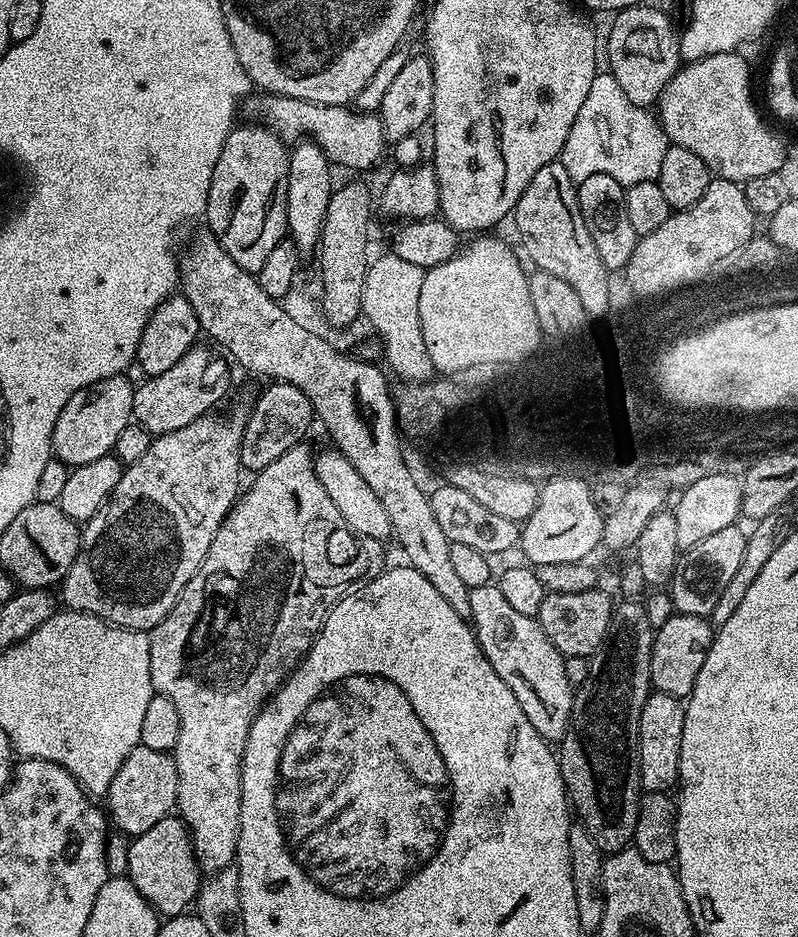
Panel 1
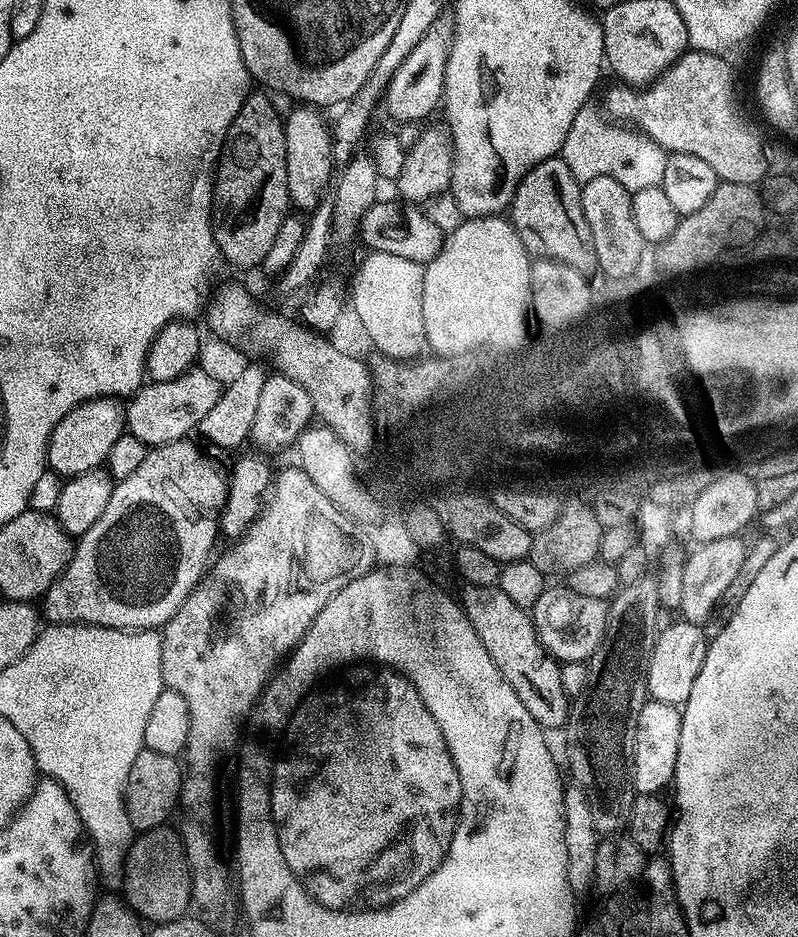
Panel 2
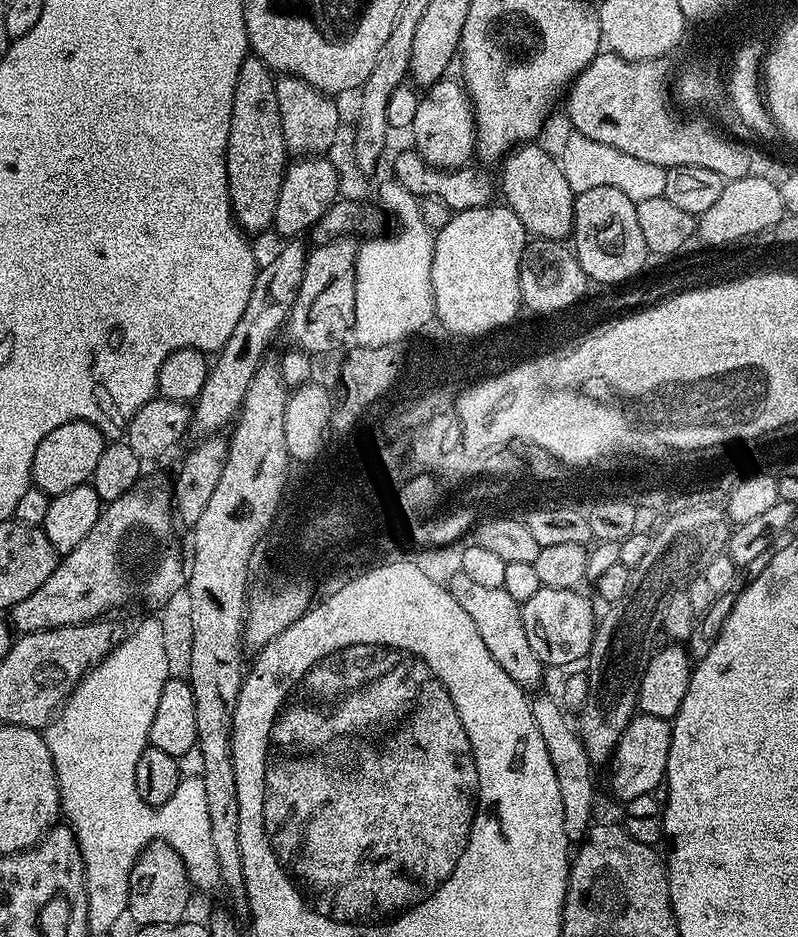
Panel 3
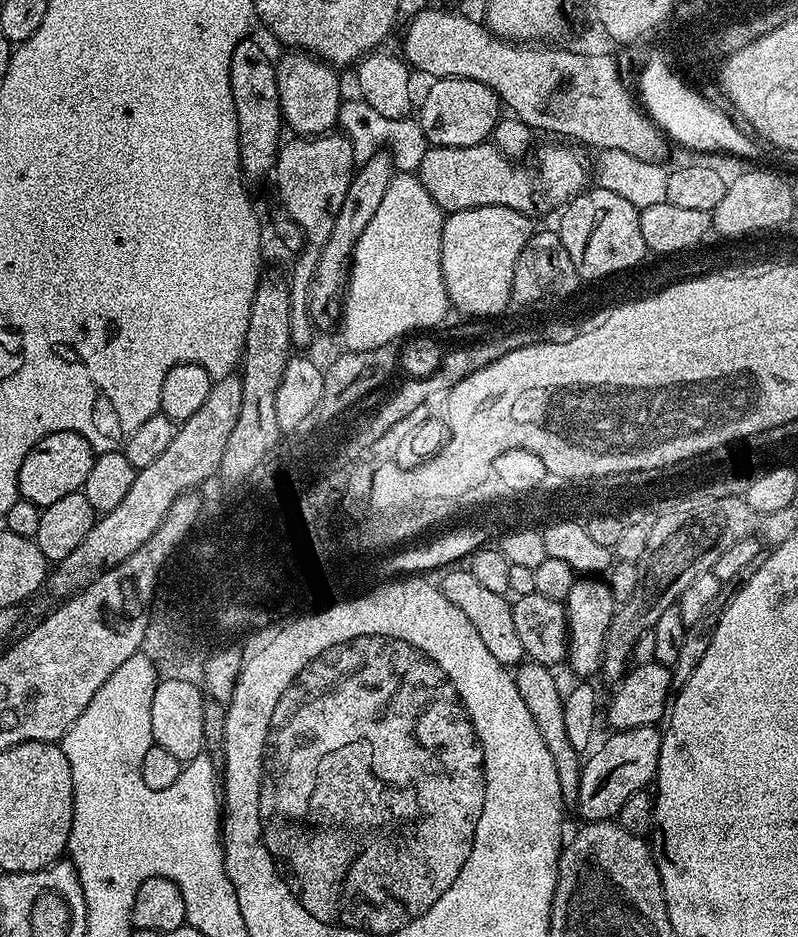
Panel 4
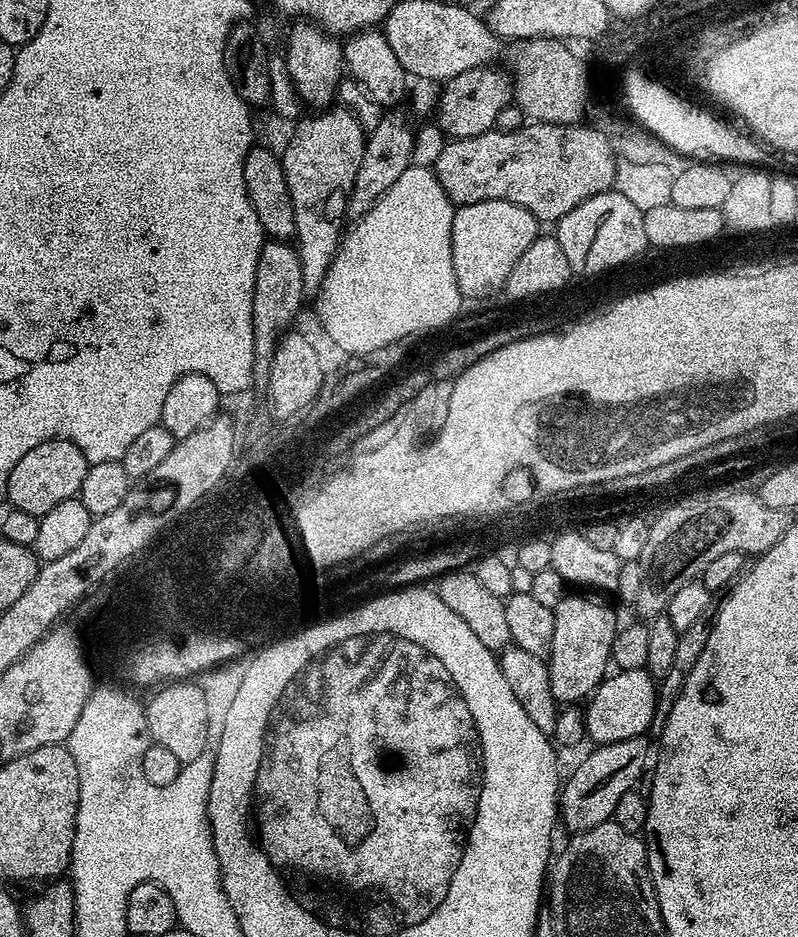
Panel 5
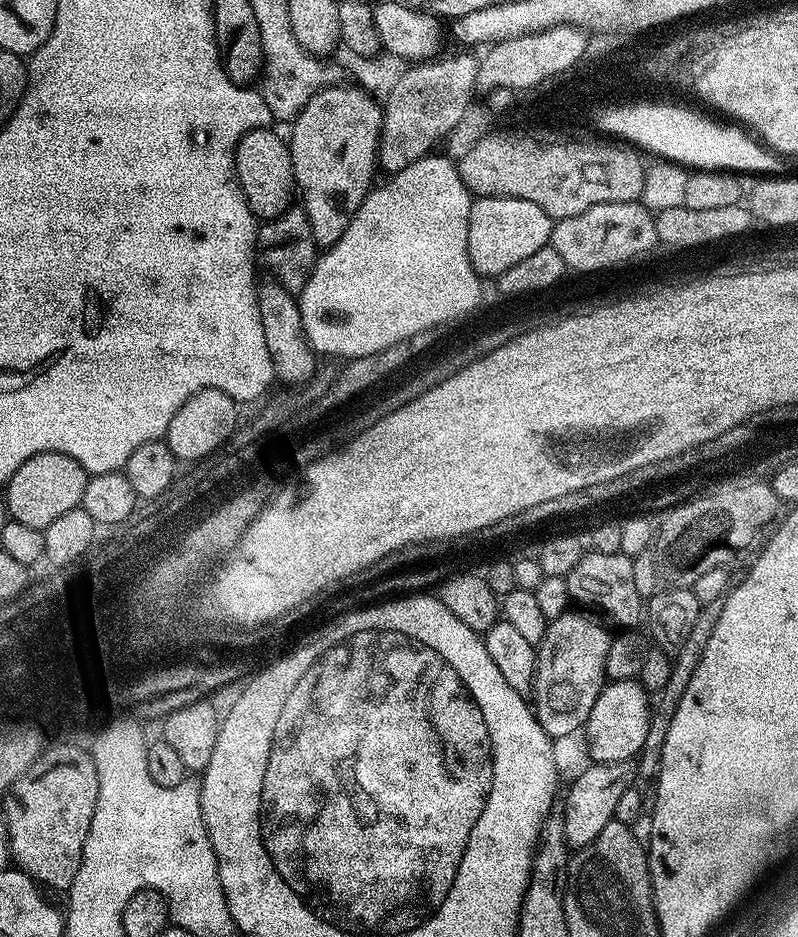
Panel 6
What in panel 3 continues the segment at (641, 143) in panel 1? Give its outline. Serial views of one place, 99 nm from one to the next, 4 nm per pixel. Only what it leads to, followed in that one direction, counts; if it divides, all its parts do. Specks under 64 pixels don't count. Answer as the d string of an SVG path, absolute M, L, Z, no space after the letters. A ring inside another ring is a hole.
M580 133L570 134L562 148L562 154L558 156L558 161L575 195L580 195L597 186L614 186L634 202L664 195L667 169L654 166L653 163L644 162L642 159L633 158L612 146L605 146L586 138Z

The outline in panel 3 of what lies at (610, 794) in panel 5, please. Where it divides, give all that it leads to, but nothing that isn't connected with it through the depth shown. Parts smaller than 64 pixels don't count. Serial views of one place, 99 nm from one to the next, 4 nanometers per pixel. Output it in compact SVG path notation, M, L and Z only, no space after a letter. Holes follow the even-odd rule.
M643 714L633 716L610 761L612 792L620 799L620 802L627 802L639 796L655 793L657 791L655 788L659 784L661 787L665 783L671 737L672 725L669 721Z

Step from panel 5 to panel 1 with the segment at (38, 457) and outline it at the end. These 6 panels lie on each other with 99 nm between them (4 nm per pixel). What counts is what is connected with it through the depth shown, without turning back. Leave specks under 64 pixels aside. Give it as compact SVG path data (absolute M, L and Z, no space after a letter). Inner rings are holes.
M121 374L102 378L85 388L79 388L66 402L62 414L52 435L52 455L64 464L77 468L94 458L109 455L118 442L118 434L133 423L132 403L134 402L134 384L128 381L127 375Z

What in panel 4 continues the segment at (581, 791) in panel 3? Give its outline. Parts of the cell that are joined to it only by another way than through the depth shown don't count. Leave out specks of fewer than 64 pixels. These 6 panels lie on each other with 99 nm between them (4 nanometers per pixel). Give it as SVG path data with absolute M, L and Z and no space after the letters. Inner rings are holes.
M524 662L515 669L514 675L518 694L522 694L522 702L526 702L526 710L530 710L530 718L534 718L534 726L538 726L538 734L542 734L542 742L546 742L546 750L550 750L550 758L554 758L554 770L558 770L558 786L562 790L565 805L575 805L580 785L580 769L582 756L570 746L570 738L566 734L566 714L564 713L564 696L562 688L556 685L552 677L553 669L547 664Z

